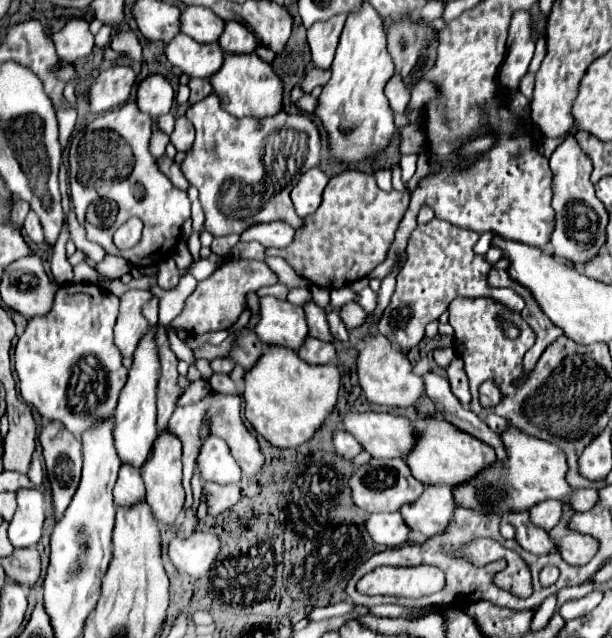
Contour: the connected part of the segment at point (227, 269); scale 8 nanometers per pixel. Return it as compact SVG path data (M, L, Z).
M226 259L222 265L204 281L198 283L196 291L186 299L184 311L172 321L176 329L186 329L192 335L200 335L206 331L218 331L232 327L246 303L248 291L258 291L260 287L274 285L278 281L276 273L264 263L264 261L252 261L252 259Z

